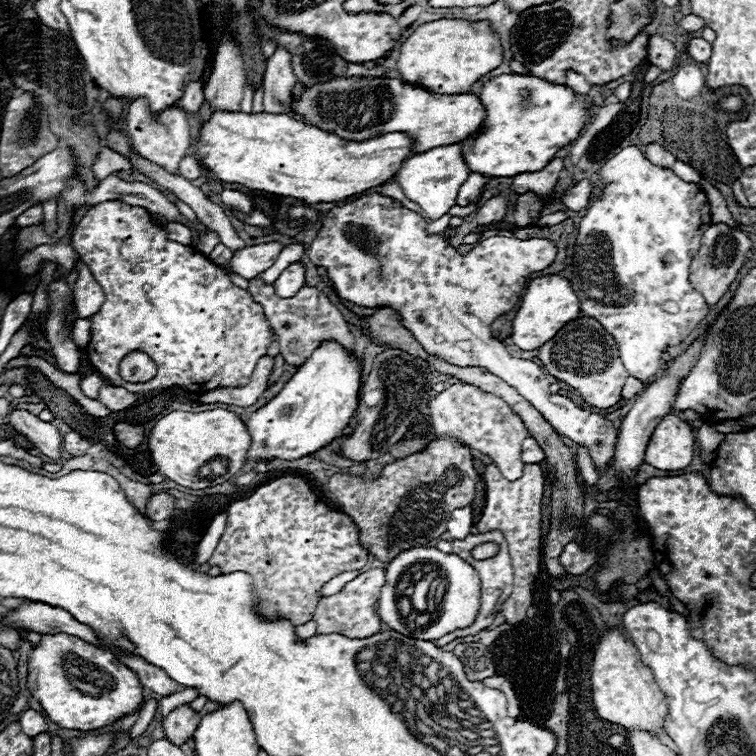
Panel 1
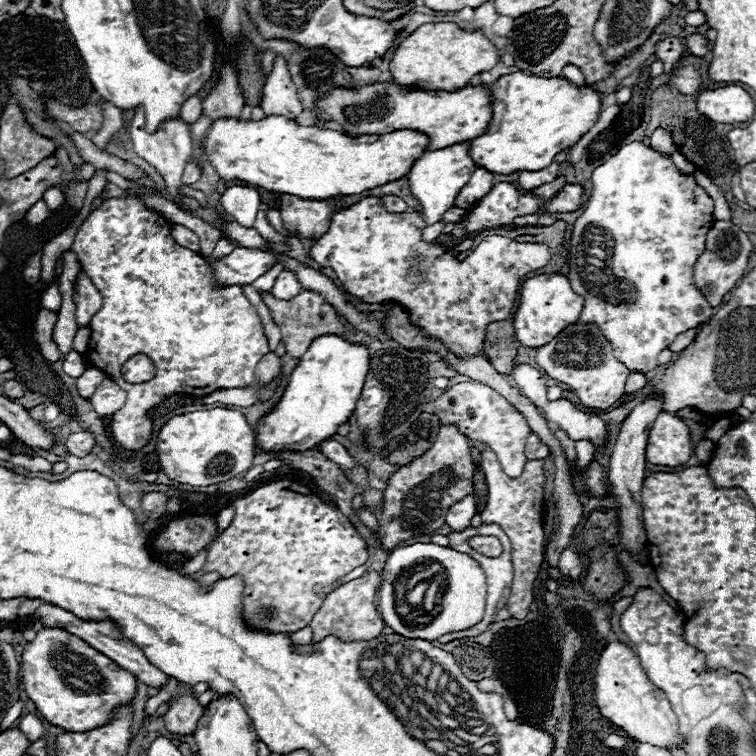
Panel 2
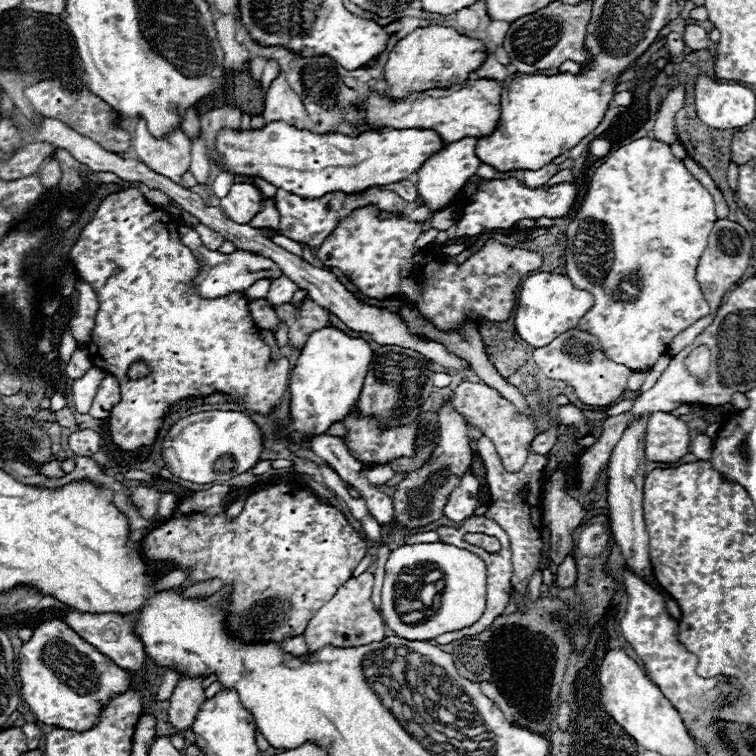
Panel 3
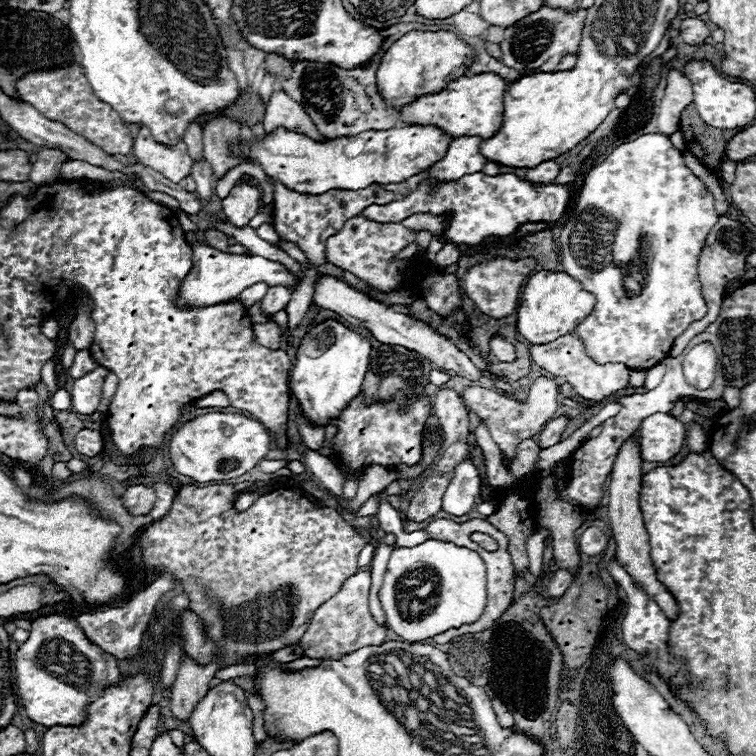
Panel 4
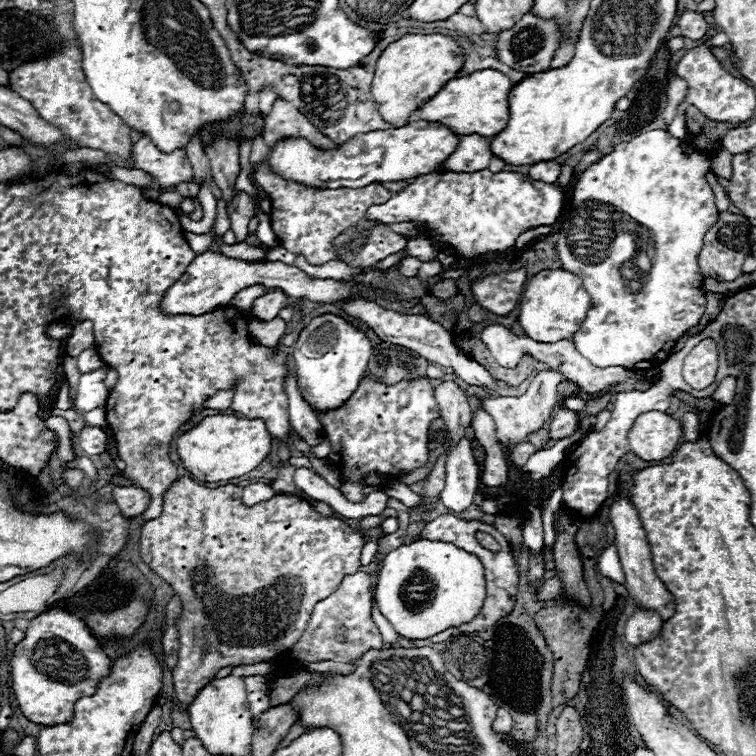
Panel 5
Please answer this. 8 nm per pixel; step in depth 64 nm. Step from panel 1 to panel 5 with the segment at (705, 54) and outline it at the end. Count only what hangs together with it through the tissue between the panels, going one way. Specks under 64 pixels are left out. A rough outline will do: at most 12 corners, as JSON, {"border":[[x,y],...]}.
{"border":[[684,12],[678,18],[682,38],[702,40],[708,22],[698,12]]}

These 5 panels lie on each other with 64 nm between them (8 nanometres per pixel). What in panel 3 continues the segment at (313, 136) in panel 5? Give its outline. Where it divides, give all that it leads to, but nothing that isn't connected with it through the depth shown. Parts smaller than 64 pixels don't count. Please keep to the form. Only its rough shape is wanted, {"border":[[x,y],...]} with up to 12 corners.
{"border":[[284,72],[266,90],[266,122],[314,130]]}

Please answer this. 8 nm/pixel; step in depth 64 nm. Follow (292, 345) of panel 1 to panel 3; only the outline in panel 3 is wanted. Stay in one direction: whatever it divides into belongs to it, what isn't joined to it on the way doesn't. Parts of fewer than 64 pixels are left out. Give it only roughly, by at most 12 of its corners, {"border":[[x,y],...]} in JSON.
{"border":[[310,296],[300,308],[274,308],[288,326],[288,342],[302,350],[308,336],[332,326],[328,310]]}

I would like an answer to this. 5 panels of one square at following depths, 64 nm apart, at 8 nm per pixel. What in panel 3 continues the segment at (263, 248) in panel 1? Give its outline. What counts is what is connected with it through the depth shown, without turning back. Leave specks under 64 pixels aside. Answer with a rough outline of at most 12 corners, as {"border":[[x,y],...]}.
{"border":[[178,226],[184,246],[200,260],[194,280],[204,298],[244,292],[282,270],[246,250],[206,250],[198,234]]}

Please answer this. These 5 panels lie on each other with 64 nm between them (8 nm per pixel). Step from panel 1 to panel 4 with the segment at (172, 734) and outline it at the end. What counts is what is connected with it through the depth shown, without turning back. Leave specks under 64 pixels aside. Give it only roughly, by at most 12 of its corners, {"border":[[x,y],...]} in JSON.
{"border":[[182,658],[170,710],[186,722],[222,664]]}

